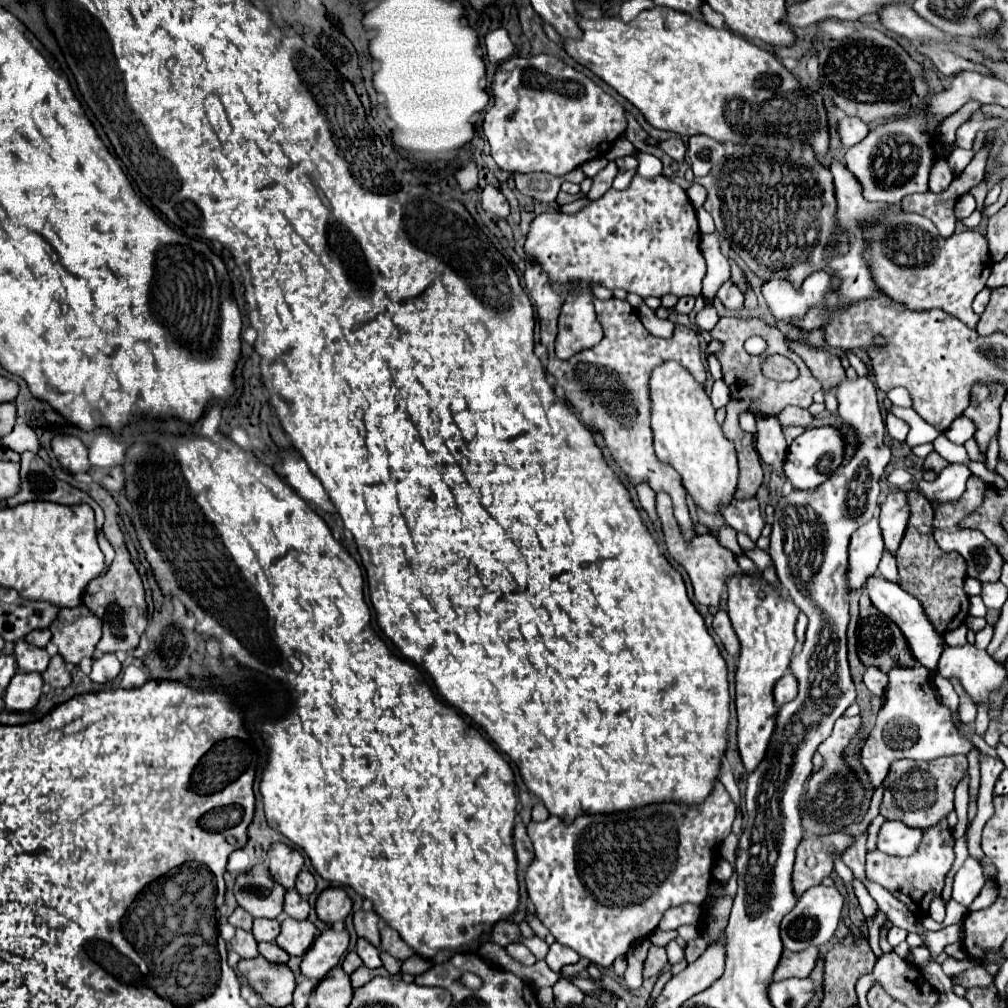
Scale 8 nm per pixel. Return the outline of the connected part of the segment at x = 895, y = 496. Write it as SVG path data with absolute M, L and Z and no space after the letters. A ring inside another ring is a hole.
M895 491L887 495L881 515L879 515L879 525L881 525L881 535L885 541L885 549L889 553L897 553L899 543L903 539L905 527L909 521L909 505L907 505L907 495L903 491Z

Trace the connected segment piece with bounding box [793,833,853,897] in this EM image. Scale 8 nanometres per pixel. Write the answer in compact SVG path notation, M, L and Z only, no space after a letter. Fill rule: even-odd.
M827 833L805 837L797 847L795 871L793 871L793 889L799 897L809 887L819 885L823 877L829 877L833 871L833 859L841 855L853 843L851 835Z

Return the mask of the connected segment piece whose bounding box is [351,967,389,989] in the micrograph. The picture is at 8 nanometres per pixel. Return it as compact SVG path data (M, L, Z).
M359 967L355 973L351 973L351 983L353 983L353 987L357 989L357 987L361 987L361 985L369 983L369 981L371 981L373 977L377 977L377 975L389 977L389 973L387 973L383 967L379 967L379 969L367 969L367 967Z

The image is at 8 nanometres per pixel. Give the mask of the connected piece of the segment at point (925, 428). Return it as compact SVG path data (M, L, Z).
M891 407L891 413L901 417L910 427L907 435L907 445L915 447L933 442L940 434L933 426L929 425L909 407Z

